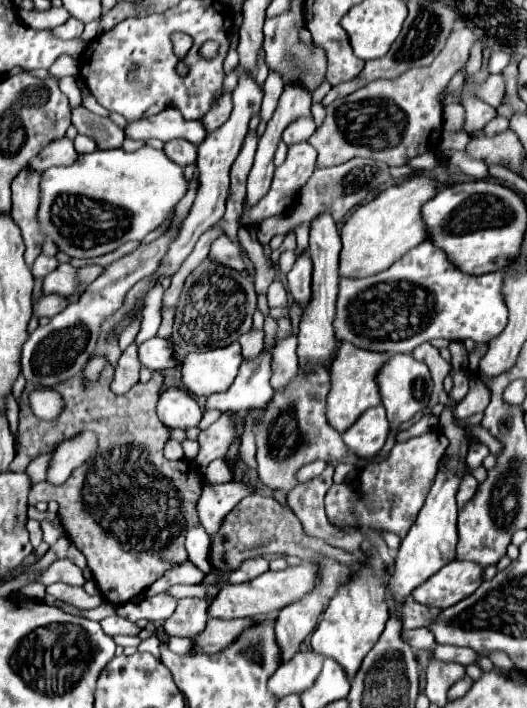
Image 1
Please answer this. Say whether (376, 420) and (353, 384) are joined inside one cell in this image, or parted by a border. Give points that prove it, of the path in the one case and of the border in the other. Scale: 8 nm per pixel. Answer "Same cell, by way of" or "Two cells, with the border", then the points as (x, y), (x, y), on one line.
Two cells, with the border (342, 435), (366, 410), (381, 405)

